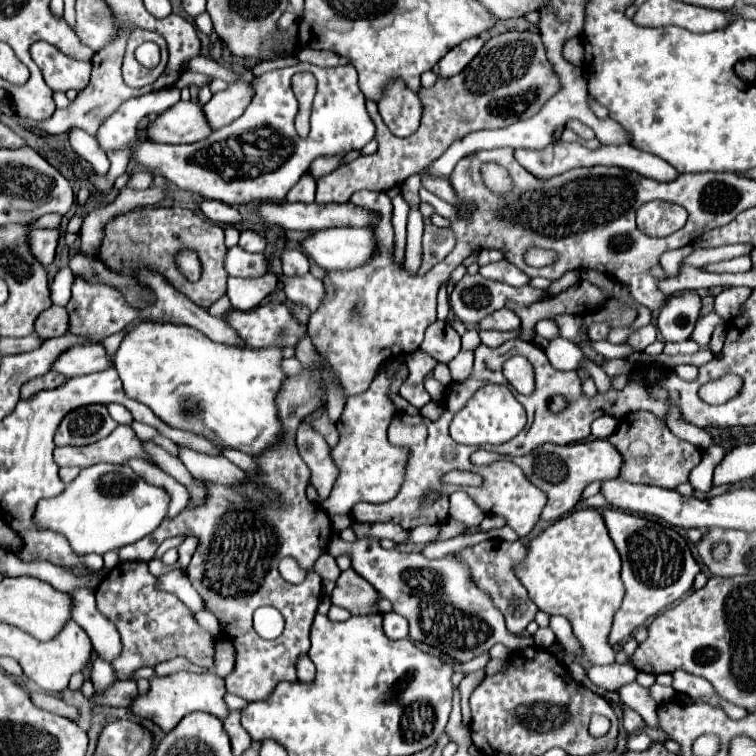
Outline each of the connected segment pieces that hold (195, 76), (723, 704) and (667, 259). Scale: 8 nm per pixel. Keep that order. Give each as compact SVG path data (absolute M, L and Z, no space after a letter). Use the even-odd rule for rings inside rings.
M184 72L182 74L182 80L178 80L174 87L182 89L184 87L190 86L198 86L198 88L202 88L202 86L208 86L212 82L212 78L210 76L206 76L206 74L200 74L200 72Z
M720 700L720 708L730 716L730 718L734 718L734 720L740 720L742 716L746 716L748 712L746 712L746 708L740 708L740 706L734 706L734 704L730 704L730 702L726 702L726 700Z
M688 244L688 246L684 246L684 248L678 248L678 250L672 250L672 252L662 254L660 264L662 264L662 270L668 274L668 278L672 278L672 276L678 272L680 260L682 260L684 256L688 256L692 250L694 250L694 246Z

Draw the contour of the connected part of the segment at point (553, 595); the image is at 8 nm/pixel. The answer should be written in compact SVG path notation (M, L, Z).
M594 508L576 510L576 512L556 520L550 528L546 528L536 538L532 538L526 544L526 548L528 548L526 558L514 566L514 574L518 576L522 586L528 590L528 596L538 606L538 610L542 610L550 616L560 614L560 616L568 618L568 622L572 624L572 634L580 642L582 654L572 654L560 646L558 648L548 646L546 650L550 654L554 654L562 664L570 666L572 662L578 662L584 670L590 670L590 666L594 666L594 664L614 664L614 650L612 650L612 646L608 646L608 632L610 632L612 618L614 618L616 610L620 608L620 602L624 596L624 586L620 580L620 556L606 532L600 510L594 510Z

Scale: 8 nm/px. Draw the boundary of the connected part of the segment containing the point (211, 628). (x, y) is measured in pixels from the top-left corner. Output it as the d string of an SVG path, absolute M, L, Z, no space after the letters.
M207 611L194 612L194 617L198 623L213 635L218 635L221 631L217 618Z

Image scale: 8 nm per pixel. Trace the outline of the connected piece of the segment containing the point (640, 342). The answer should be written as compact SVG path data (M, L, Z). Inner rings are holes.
M648 324L648 326L640 328L640 330L636 330L636 332L628 338L628 344L642 352L642 350L644 350L648 344L652 344L654 340L656 340L656 328L654 328L652 324Z

